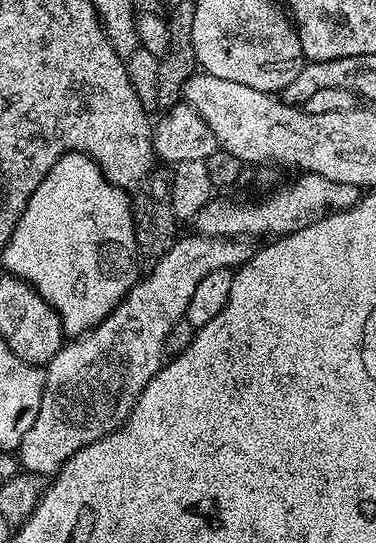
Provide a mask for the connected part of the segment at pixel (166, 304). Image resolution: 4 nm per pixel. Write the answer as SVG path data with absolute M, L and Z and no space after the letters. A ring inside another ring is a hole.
M198 233L190 234L176 238L169 253L165 257L154 260L152 267L155 268L136 281L122 303L118 303L94 329L86 335L64 342L57 354L45 364L47 380L41 397L41 409L37 413L37 421L29 425L29 433L21 437L17 448L17 458L23 471L32 471L34 475L44 477L54 477L59 474L65 461L73 457L73 453L119 430L127 422L129 413L141 397L145 385L149 385L152 377L159 372L159 368L164 366L165 337L169 329L173 329L173 325L177 325L180 319L186 316L189 297L193 297L193 289L197 289L201 277L205 277L213 269L222 267L237 269L242 263L249 261L253 253L253 247L247 244L250 242L246 238L226 239Z

